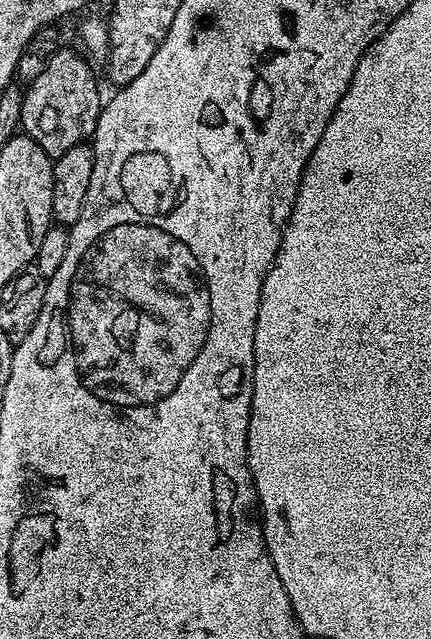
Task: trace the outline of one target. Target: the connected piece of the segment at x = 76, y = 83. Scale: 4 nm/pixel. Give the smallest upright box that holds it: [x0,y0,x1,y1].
[21,48,104,159]

